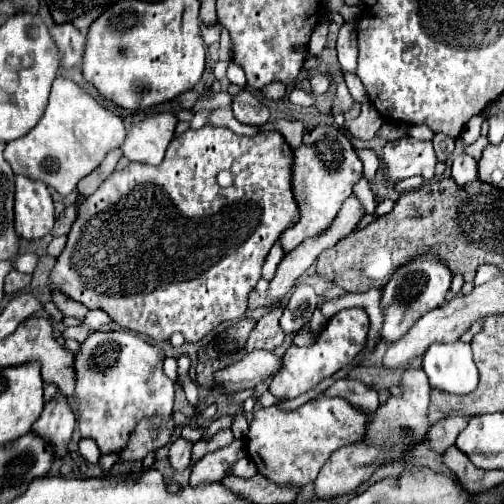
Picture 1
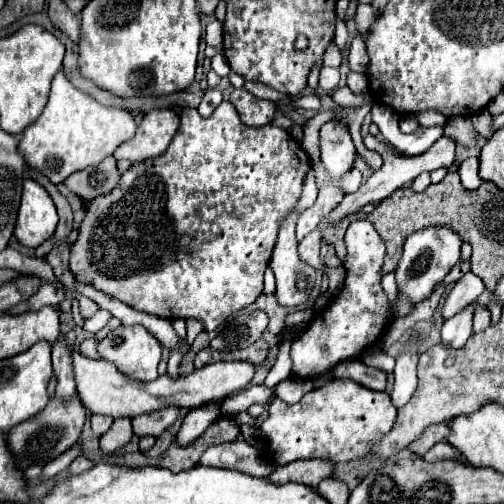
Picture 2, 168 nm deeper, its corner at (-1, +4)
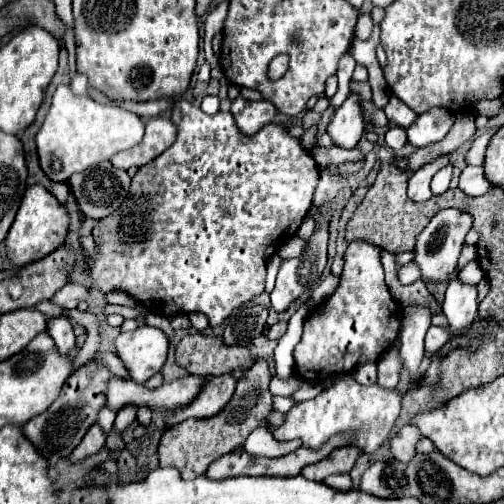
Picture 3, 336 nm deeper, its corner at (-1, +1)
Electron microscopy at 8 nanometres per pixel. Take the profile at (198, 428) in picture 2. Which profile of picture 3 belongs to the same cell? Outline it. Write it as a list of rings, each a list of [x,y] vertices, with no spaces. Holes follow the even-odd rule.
[[[232,374],[216,376],[214,382],[210,382],[210,390],[206,390],[206,394],[198,398],[198,402],[192,402],[190,406],[186,406],[186,410],[174,410],[174,414],[170,414],[166,422],[184,422],[188,418],[198,418],[198,420],[212,418],[230,402],[234,388],[236,380]]]

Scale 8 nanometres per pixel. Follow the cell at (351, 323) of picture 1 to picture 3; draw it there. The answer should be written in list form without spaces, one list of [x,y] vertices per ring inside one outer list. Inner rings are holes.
[[[350,242],[344,252],[344,272],[340,276],[340,284],[336,292],[318,306],[304,322],[304,334],[300,344],[294,350],[296,360],[296,372],[300,378],[308,382],[320,382],[330,372],[352,372],[358,364],[364,364],[368,360],[378,360],[380,354],[390,346],[390,342],[396,340],[400,330],[400,316],[398,316],[398,304],[390,296],[390,290],[384,282],[384,270],[380,262],[380,248],[370,242]]]

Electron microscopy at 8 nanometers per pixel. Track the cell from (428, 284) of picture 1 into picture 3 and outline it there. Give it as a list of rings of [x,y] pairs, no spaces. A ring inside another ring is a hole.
[[[448,208],[448,210],[440,210],[430,220],[430,224],[418,234],[416,246],[414,246],[414,254],[416,254],[414,262],[418,264],[424,282],[442,282],[454,274],[462,246],[464,246],[464,236],[468,234],[470,228],[472,228],[470,214],[460,212],[456,208]]]

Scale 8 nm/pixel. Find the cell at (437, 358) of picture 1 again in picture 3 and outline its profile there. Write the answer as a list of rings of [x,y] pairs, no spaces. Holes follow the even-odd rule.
[[[458,278],[450,280],[446,290],[446,300],[442,304],[442,312],[446,314],[452,330],[460,332],[472,326],[478,310],[476,288],[462,284]]]

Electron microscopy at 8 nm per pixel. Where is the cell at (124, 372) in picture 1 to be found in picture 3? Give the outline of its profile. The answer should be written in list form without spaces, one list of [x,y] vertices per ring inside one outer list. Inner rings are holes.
[[[140,326],[132,332],[122,332],[116,338],[116,354],[124,362],[130,378],[144,384],[160,372],[168,354],[168,338],[162,330]]]

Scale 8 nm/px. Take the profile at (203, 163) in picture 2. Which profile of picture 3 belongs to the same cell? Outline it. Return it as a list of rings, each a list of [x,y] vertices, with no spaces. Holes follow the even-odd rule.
[[[178,100],[172,108],[172,122],[178,126],[178,136],[176,142],[156,160],[148,162],[146,166],[138,168],[136,176],[132,178],[128,196],[124,200],[124,204],[112,212],[110,216],[102,218],[96,222],[92,236],[96,242],[94,254],[86,254],[84,258],[84,272],[92,284],[92,288],[100,290],[100,292],[126,292],[130,294],[138,304],[146,306],[150,312],[172,318],[176,314],[190,314],[190,312],[202,312],[210,326],[220,326],[234,308],[240,308],[242,304],[254,300],[256,296],[260,296],[264,292],[264,276],[266,276],[266,264],[270,260],[270,256],[274,256],[284,242],[288,242],[296,230],[300,228],[300,224],[304,222],[304,218],[308,216],[308,210],[312,208],[312,194],[316,190],[318,184],[318,164],[314,162],[312,154],[308,150],[304,150],[296,138],[292,138],[282,126],[276,124],[266,124],[260,132],[256,132],[254,136],[246,136],[238,130],[234,118],[230,112],[218,112],[214,116],[204,114],[198,106],[190,104],[188,100]]]

